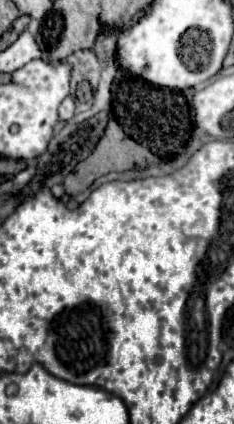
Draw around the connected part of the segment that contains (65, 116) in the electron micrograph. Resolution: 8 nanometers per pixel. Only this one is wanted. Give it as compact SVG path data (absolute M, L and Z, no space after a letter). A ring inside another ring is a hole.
M67 96L59 106L59 120L69 122L73 118L73 110L75 110L75 102L73 102L71 96Z

